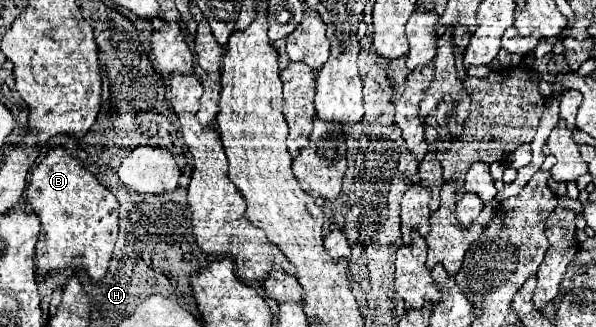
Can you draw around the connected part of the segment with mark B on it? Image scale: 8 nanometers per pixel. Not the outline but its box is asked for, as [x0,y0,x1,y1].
[28,136,120,282]

